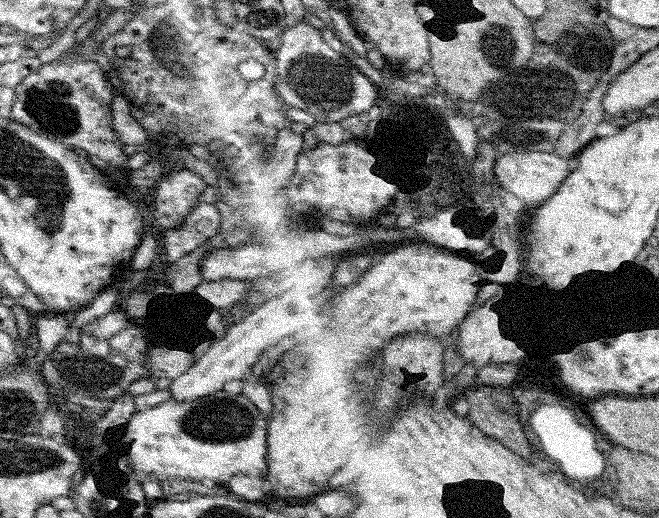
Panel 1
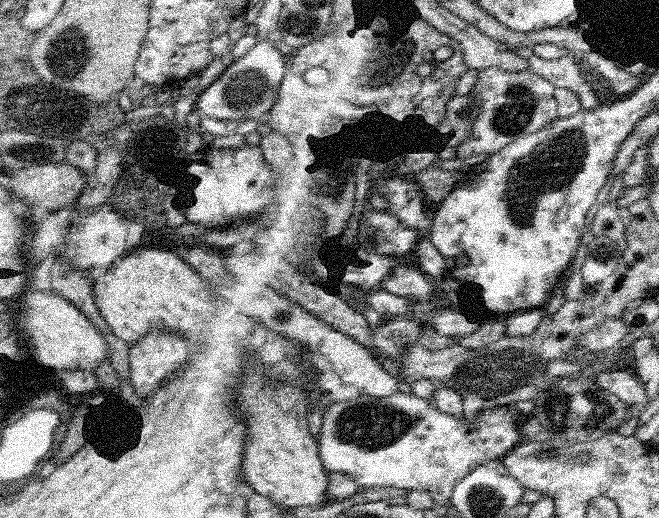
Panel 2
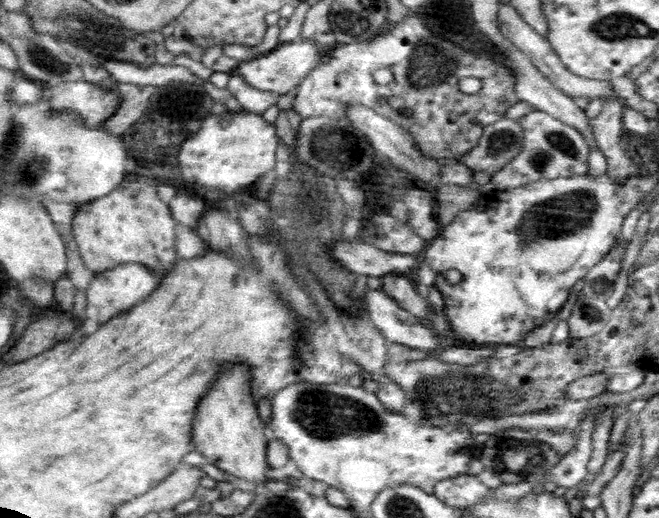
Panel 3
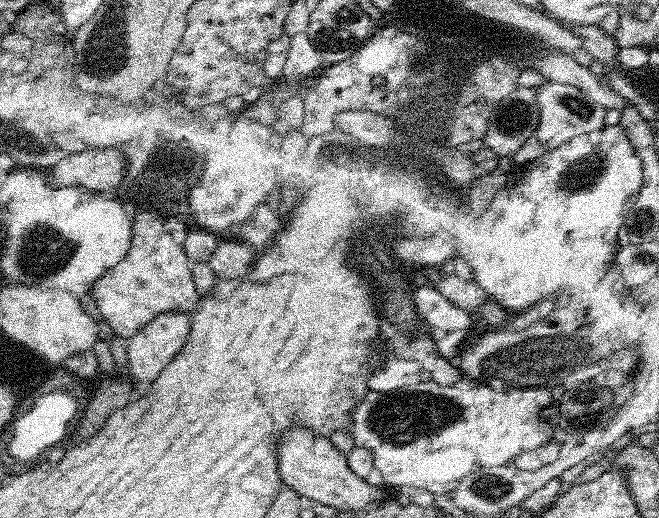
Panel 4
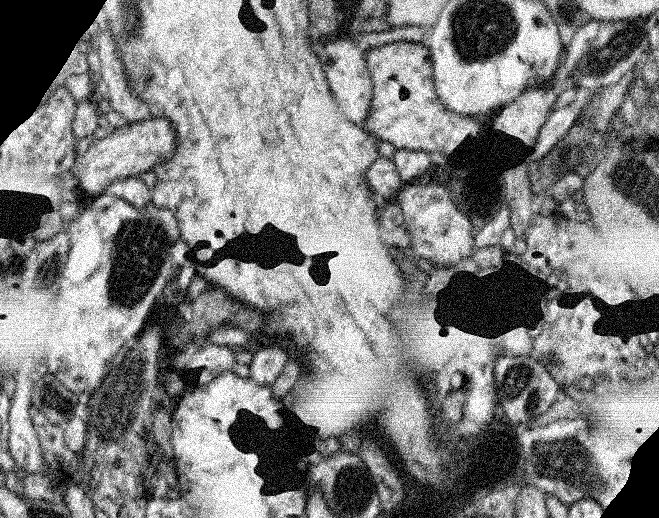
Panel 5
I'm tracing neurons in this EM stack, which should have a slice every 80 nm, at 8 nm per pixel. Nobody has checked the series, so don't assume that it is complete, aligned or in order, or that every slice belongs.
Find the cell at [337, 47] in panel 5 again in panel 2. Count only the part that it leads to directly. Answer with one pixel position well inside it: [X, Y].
[157, 353]

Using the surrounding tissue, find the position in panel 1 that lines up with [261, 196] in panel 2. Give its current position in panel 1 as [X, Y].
[312, 188]

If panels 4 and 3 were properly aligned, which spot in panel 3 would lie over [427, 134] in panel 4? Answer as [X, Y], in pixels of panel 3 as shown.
[416, 138]

